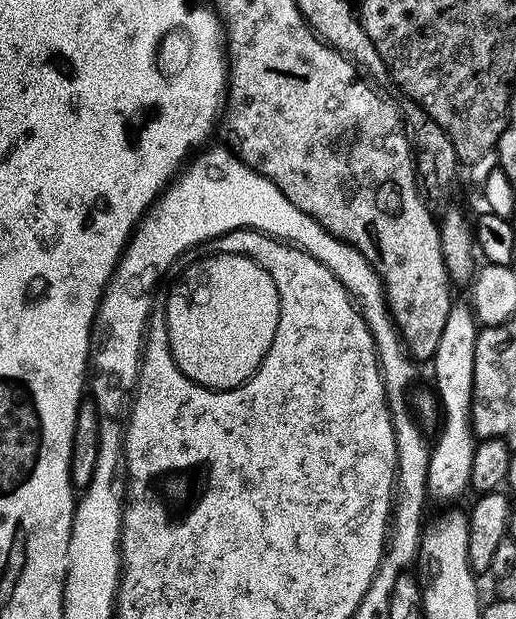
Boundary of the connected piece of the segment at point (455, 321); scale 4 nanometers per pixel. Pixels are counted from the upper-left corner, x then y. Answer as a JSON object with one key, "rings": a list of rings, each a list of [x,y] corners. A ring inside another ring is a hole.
{"rings":[[[456,302],[449,309],[449,318],[445,321],[441,342],[437,345],[433,360],[435,389],[439,393],[437,403],[441,408],[443,424],[440,425],[439,436],[433,439],[431,447],[427,493],[434,502],[436,499],[439,503],[447,503],[443,505],[454,504],[451,503],[454,499],[468,494],[471,485],[473,453],[477,442],[475,430],[471,428],[471,398],[475,392],[475,346],[479,343],[479,331],[481,332],[481,327],[475,312],[466,302]]]}

